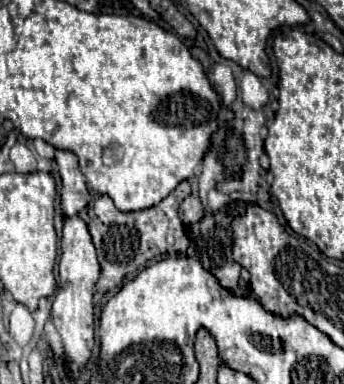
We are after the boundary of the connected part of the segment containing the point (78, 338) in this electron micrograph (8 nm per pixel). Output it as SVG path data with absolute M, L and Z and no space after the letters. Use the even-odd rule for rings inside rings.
M65 217L63 237L61 237L61 259L59 259L59 291L53 299L51 317L55 329L63 341L65 355L79 367L83 367L93 349L93 287L99 279L99 261L87 231L87 225L81 217Z

